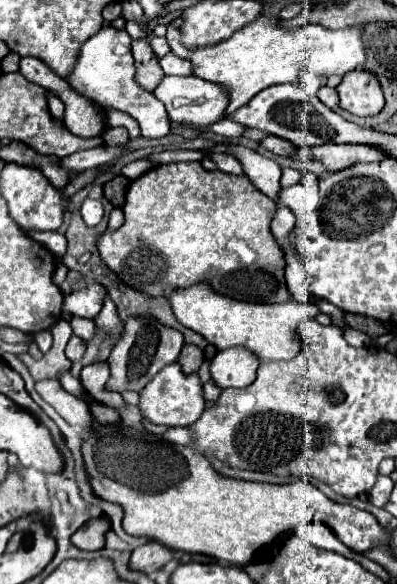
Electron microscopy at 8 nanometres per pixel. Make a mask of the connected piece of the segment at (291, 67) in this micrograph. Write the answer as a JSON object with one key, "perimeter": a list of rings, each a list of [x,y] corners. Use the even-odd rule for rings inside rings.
{"perimeter":[[[259,17],[243,29],[235,31],[229,39],[209,45],[187,49],[181,43],[181,31],[167,25],[167,41],[171,51],[191,61],[193,75],[205,81],[217,83],[229,95],[229,105],[225,109],[225,117],[231,117],[239,107],[247,105],[251,97],[255,97],[261,89],[267,89],[277,83],[293,83],[299,79],[301,69],[309,63],[315,75],[345,75],[347,71],[359,69],[365,63],[365,51],[361,41],[359,27],[347,29],[325,29],[321,25],[305,25],[301,29],[281,29],[275,17]]]}

